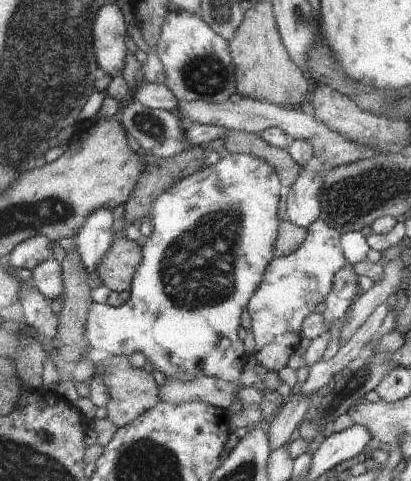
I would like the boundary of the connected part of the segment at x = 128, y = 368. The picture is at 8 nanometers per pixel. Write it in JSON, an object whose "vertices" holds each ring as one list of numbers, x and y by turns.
{"vertices":[[111,354,107,359,94,364,95,375,99,375,99,373,105,375,105,381,107,381,107,387,109,387,109,395,111,395,111,399,107,403,105,418,112,421,118,429,133,424,133,421,137,421,143,413,148,413,151,409,160,405,161,388,159,383,155,381,153,373,136,367,131,356]]}

